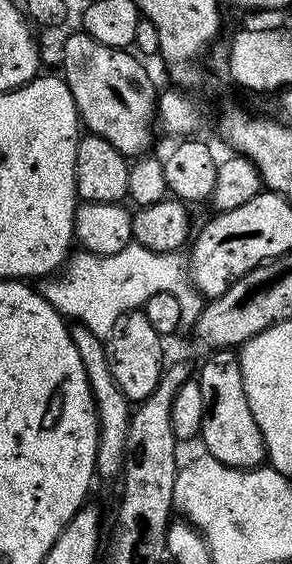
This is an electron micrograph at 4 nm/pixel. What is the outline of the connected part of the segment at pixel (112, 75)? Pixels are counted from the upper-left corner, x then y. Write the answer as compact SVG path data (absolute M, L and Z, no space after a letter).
M84 31L76 32L61 45L60 72L71 91L71 99L75 99L80 124L88 132L107 139L126 159L148 154L153 141L159 89L153 86L148 71L141 66L142 58L129 49L107 47L107 43L91 39Z

